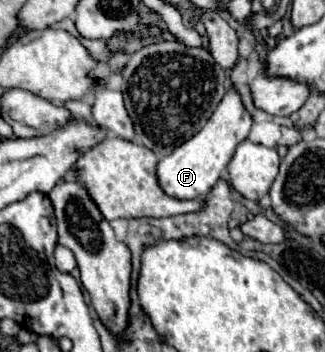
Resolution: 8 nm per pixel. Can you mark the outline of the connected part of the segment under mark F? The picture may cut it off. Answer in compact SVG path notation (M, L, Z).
M229 88L217 110L213 112L213 116L203 126L203 130L197 132L191 140L187 140L187 144L181 144L175 152L165 156L157 164L157 178L161 190L177 200L197 200L205 196L219 180L225 166L229 164L237 144L241 144L247 138L251 124L253 122L245 112L239 94L233 88Z

